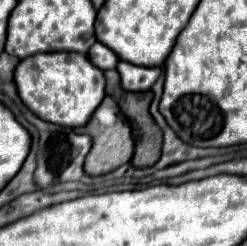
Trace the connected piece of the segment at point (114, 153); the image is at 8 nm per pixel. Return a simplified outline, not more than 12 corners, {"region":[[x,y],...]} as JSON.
{"region":[[104,98],[86,126],[84,172],[108,174],[134,154],[130,124]]}

